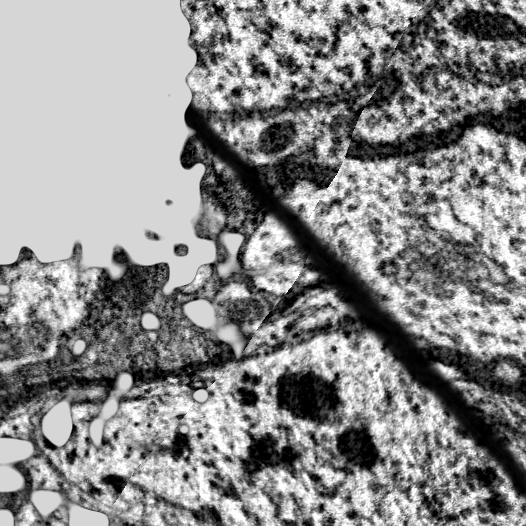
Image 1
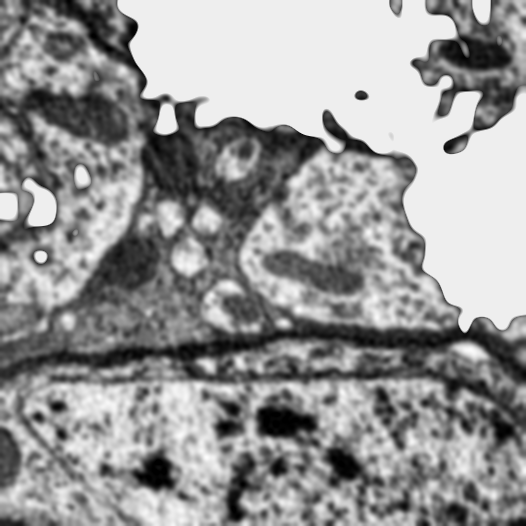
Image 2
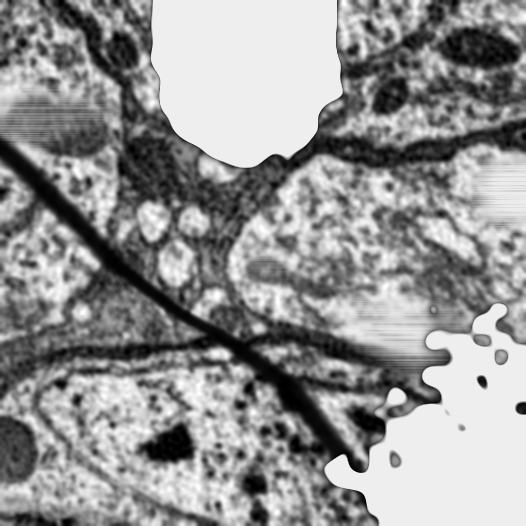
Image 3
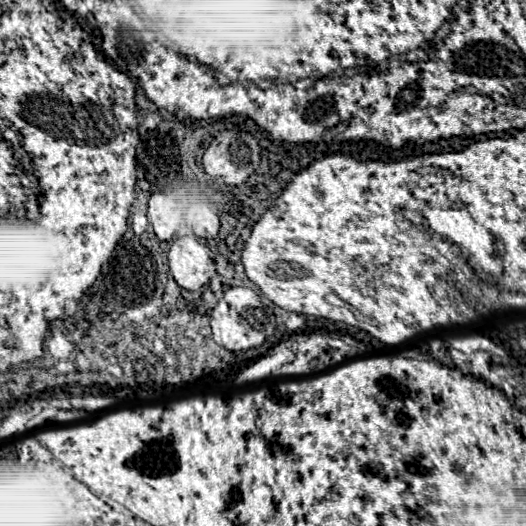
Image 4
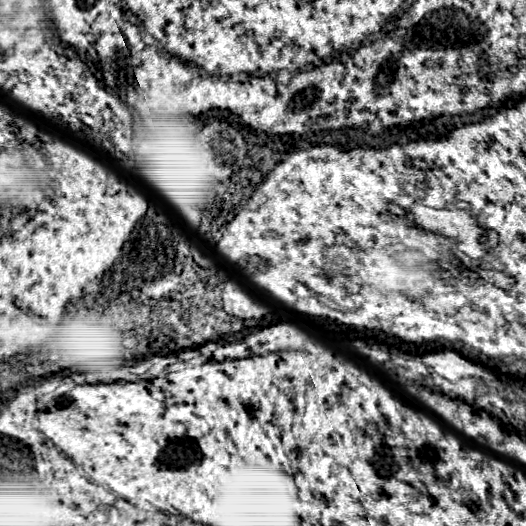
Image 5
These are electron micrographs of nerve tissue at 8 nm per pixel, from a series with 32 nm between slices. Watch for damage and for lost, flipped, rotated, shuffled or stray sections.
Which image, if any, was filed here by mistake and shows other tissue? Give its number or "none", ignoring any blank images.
none

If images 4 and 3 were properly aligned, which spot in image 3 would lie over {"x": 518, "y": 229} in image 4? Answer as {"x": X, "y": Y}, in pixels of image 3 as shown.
{"x": 504, "y": 236}

